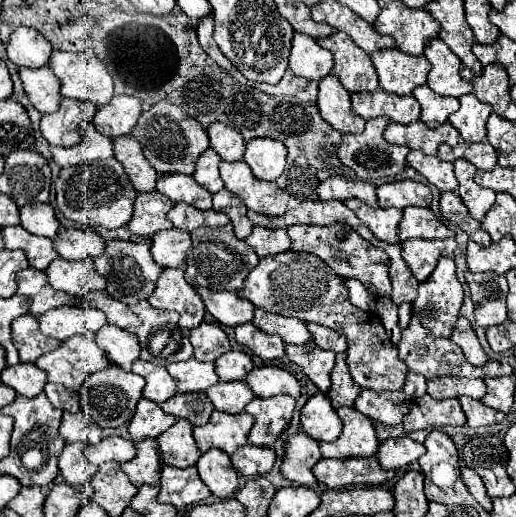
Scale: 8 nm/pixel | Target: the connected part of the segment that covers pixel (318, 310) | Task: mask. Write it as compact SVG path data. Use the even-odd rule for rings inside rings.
M279 253L271 257L263 257L259 265L247 275L243 289L237 291L239 297L249 299L255 307L261 307L271 313L279 313L285 317L297 317L305 323L319 323L335 329L337 333L347 337L347 363L355 383L363 389L371 391L397 391L405 383L405 373L409 367L401 363L397 357L397 347L385 335L381 327L381 319L377 315L359 311L349 303L343 279L327 267L325 261L309 255L309 253Z

